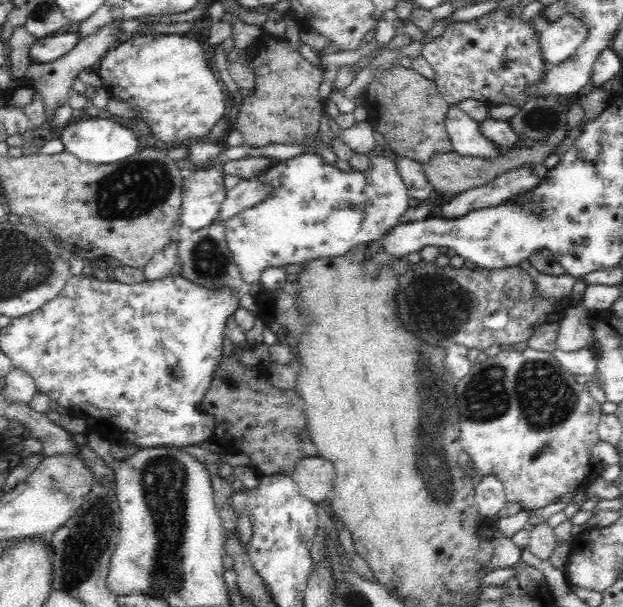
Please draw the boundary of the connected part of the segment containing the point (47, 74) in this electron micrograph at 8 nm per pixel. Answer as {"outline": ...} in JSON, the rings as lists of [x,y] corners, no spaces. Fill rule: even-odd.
{"outline":[[[114,18],[112,21],[106,22],[102,27],[96,28],[93,32],[81,38],[78,45],[70,53],[64,55],[64,57],[59,57],[56,61],[44,64],[30,64],[24,77],[32,84],[37,92],[40,92],[44,96],[49,118],[54,117],[54,111],[59,106],[67,106],[67,91],[72,86],[77,73],[84,71],[87,67],[95,67],[106,52],[113,50],[122,42],[120,41],[120,33],[122,33],[120,25],[122,25],[122,19]]]}

